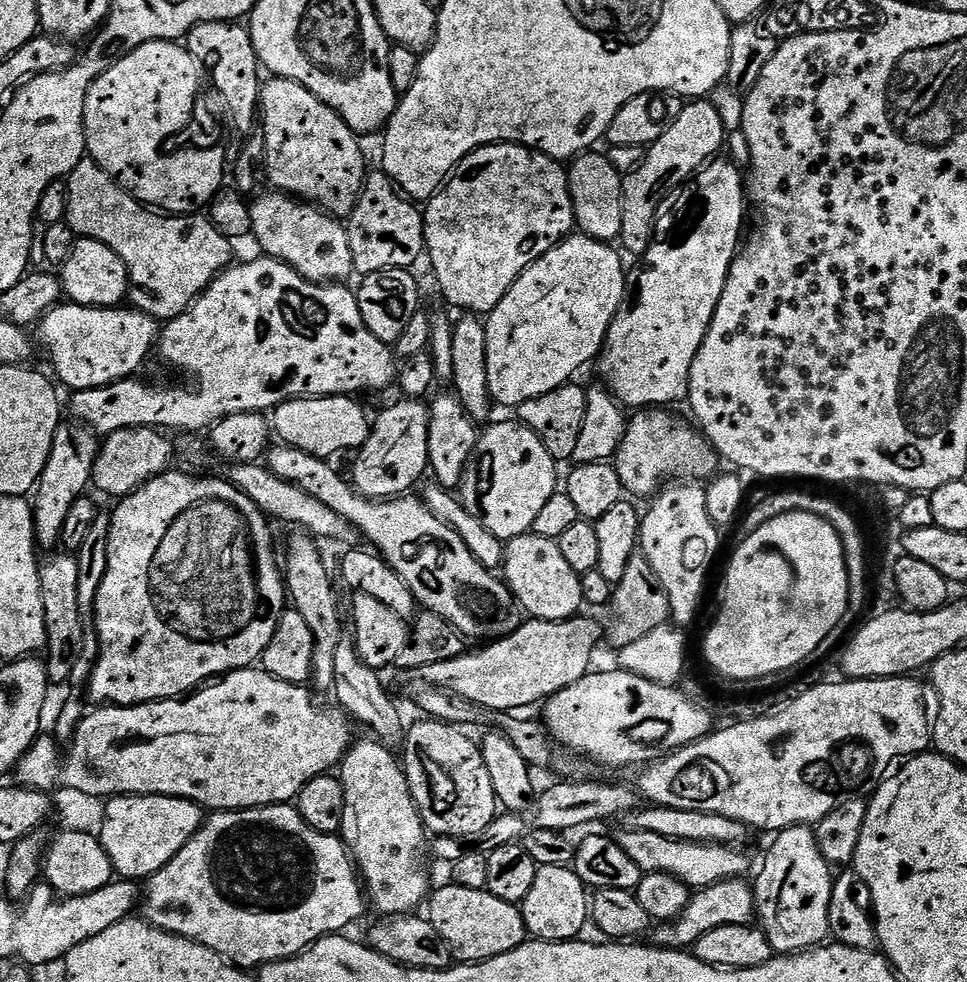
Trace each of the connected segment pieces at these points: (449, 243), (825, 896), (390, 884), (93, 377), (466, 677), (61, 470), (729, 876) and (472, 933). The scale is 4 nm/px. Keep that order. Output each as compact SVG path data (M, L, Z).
M506 143L488 144L469 154L444 187L423 205L422 215L426 260L432 263L436 284L454 307L470 314L493 312L516 279L569 235L576 222L567 171L545 152Z
M795 824L775 833L772 849L754 879L755 919L766 934L773 953L795 954L823 945L829 939L828 915L834 869L818 850L816 833L809 825Z
M367 738L359 744L359 742L353 743L349 747L348 753L344 756L342 763L338 768L338 779L340 785L344 787L344 813L342 814L342 826L340 827L339 835L342 837L344 844L347 846L349 852L352 854L353 861L362 877L363 887L366 889L367 899L374 907L380 911L380 914L384 916L398 916L401 914L412 914L417 911L416 908L425 903L430 896L430 887L428 888L428 860L426 855L426 840L424 844L424 836L426 837L426 829L424 827L424 820L420 816L420 812L416 809L416 803L414 798L410 794L410 786L406 782L404 777L404 769L401 761L396 760L391 756L389 749L385 747L383 743L377 742L375 739Z
M61 302L44 315L39 321L40 340L52 359L52 368L56 371L55 379L68 387L72 392L90 390L98 386L113 384L119 380L135 377L136 372L148 360L148 355L154 352L158 344L158 337L162 331L155 316L147 316L131 306L117 306L115 308L91 308L71 302Z
M577 614L571 620L525 619L518 626L518 630L514 630L509 636L485 643L483 646L476 646L473 652L472 649L466 650L461 656L449 660L420 664L419 679L427 684L454 690L455 693L464 695L470 703L476 703L492 714L512 714L517 711L515 708L528 708L536 703L539 705L547 701L548 697L561 692L566 686L574 686L574 682L588 675L593 667L592 655L596 652L596 643L602 640L602 628L600 632L599 626L584 615Z
M75 418L61 419L50 446L50 458L34 489L32 522L36 530L36 540L41 549L55 549L61 543L66 516L76 499L83 497L92 484L92 471L96 455L100 452L102 440L93 428Z
M621 827L614 839L637 866L641 873L666 872L683 881L691 889L699 890L717 884L719 880L735 880L745 875L748 868L748 856L743 847L727 844L696 844L693 840L675 840L662 834L654 834L650 830L634 830Z
M448 882L445 888L440 888L437 892L435 889L431 893L426 904L427 908L426 919L432 923L434 930L438 930L438 934L442 934L442 938L446 938L453 957L459 958L461 961L479 962L489 960L495 956L506 954L520 944L525 943L526 929L524 927L523 911L517 905L506 902L495 896L493 892L483 888L467 888L455 882Z

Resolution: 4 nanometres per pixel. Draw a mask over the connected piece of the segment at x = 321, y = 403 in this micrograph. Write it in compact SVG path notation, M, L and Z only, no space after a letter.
M310 396L288 400L271 413L270 424L285 445L306 450L306 454L332 458L335 452L348 452L351 448L359 450L367 442L370 416L368 420L363 406L356 400L359 399L352 396Z

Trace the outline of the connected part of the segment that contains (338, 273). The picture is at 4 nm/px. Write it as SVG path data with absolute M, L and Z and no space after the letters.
M268 190L265 196L257 195L255 199L251 201L250 207L252 210L252 236L254 240L260 243L260 252L263 255L271 256L274 260L282 260L284 263L290 265L298 274L302 274L308 280L315 280L317 282L344 282L349 278L348 275L353 275L354 269L352 266L352 255L350 254L350 238L348 237L347 227L337 217L328 215L327 212L313 206L308 202L301 202L299 199L293 198L279 190Z

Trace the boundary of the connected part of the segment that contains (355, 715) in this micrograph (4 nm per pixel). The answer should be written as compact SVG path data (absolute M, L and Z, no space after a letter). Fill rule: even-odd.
M341 639L338 654L334 654L334 668L336 674L335 703L343 708L357 725L365 724L373 732L369 733L377 741L392 746L397 739L397 743L405 735L406 723L404 724L403 718L400 717L400 712L396 709L391 694L384 689L384 684L380 681L381 673L377 669L366 666L366 662L362 662L362 658L356 652L355 643L351 639Z

